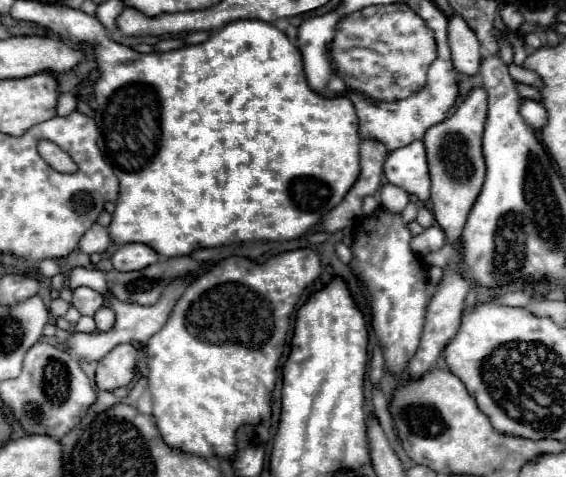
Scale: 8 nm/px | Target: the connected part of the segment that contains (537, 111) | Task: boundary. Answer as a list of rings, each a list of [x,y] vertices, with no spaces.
[[[521,99],[521,107],[519,107],[521,117],[525,119],[527,125],[531,125],[533,129],[541,129],[547,123],[547,111],[539,101],[533,99]]]

